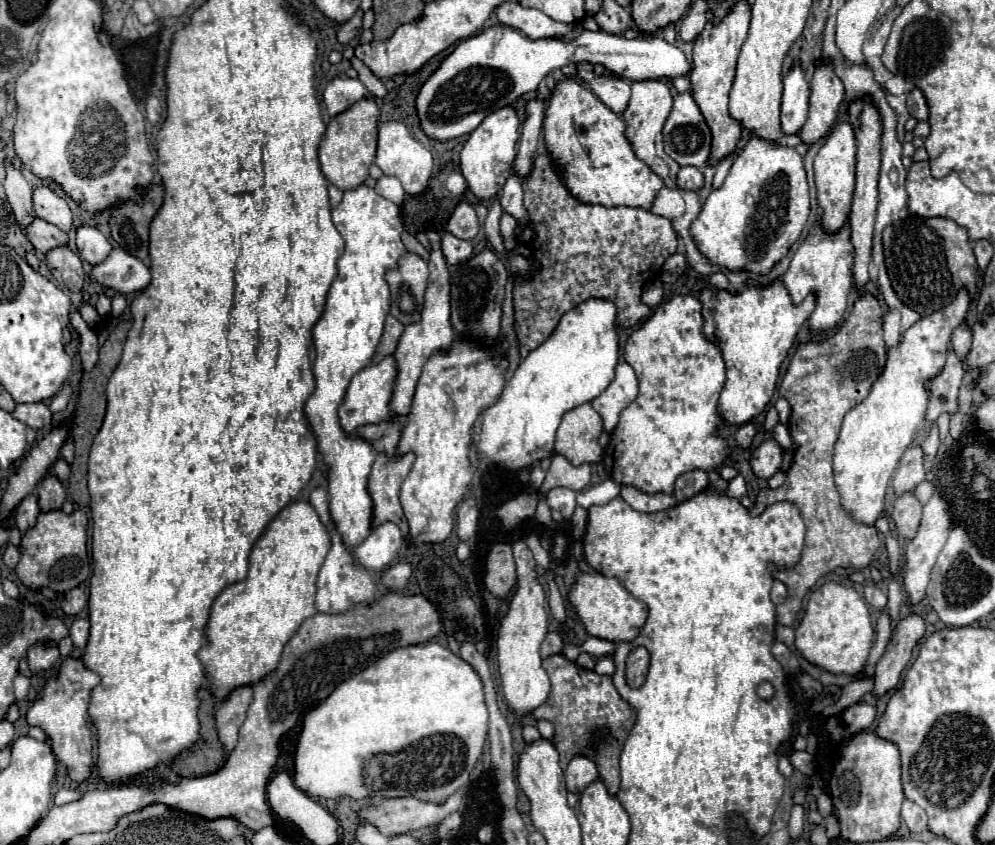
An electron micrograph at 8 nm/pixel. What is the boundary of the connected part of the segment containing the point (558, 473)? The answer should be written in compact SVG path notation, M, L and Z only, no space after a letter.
M554 455L540 491L546 493L552 487L568 487L574 491L584 491L590 487L590 477L592 477L590 465L584 463L580 467L574 467L566 457Z

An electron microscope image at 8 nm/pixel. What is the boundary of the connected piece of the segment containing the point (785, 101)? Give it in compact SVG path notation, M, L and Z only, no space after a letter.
M796 65L784 77L784 95L782 95L782 131L786 135L796 135L808 117L808 97L810 87L804 79L804 71Z

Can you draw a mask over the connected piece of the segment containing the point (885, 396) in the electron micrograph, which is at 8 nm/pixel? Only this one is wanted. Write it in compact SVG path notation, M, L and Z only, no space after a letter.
M962 287L946 309L922 317L920 323L912 325L904 333L902 343L888 351L886 367L872 385L870 395L846 413L834 449L834 481L842 507L856 523L874 525L882 517L888 481L926 415L928 391L924 383L942 371L950 335L964 321L968 305L970 295Z

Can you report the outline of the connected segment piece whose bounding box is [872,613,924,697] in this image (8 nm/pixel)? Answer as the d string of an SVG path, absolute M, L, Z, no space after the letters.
M910 613L898 623L896 633L886 647L886 653L876 663L874 689L872 689L874 697L882 697L884 693L888 693L898 685L902 671L908 665L912 651L922 635L924 635L924 619L920 615Z

